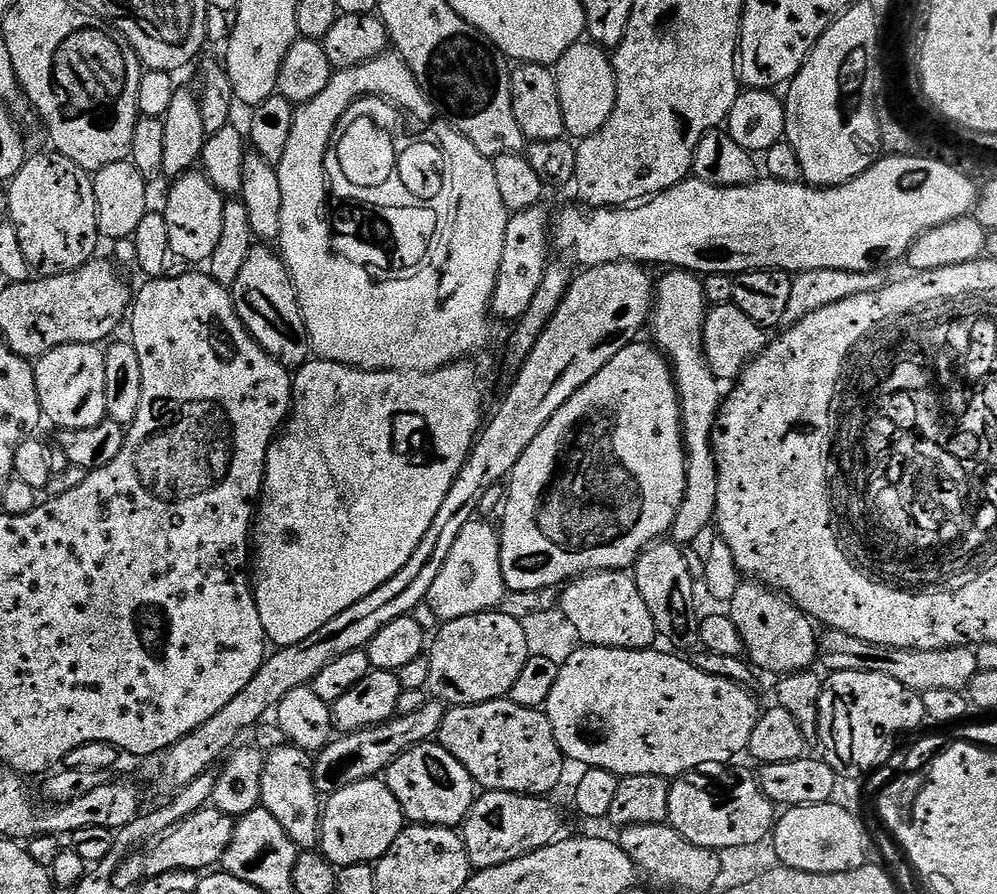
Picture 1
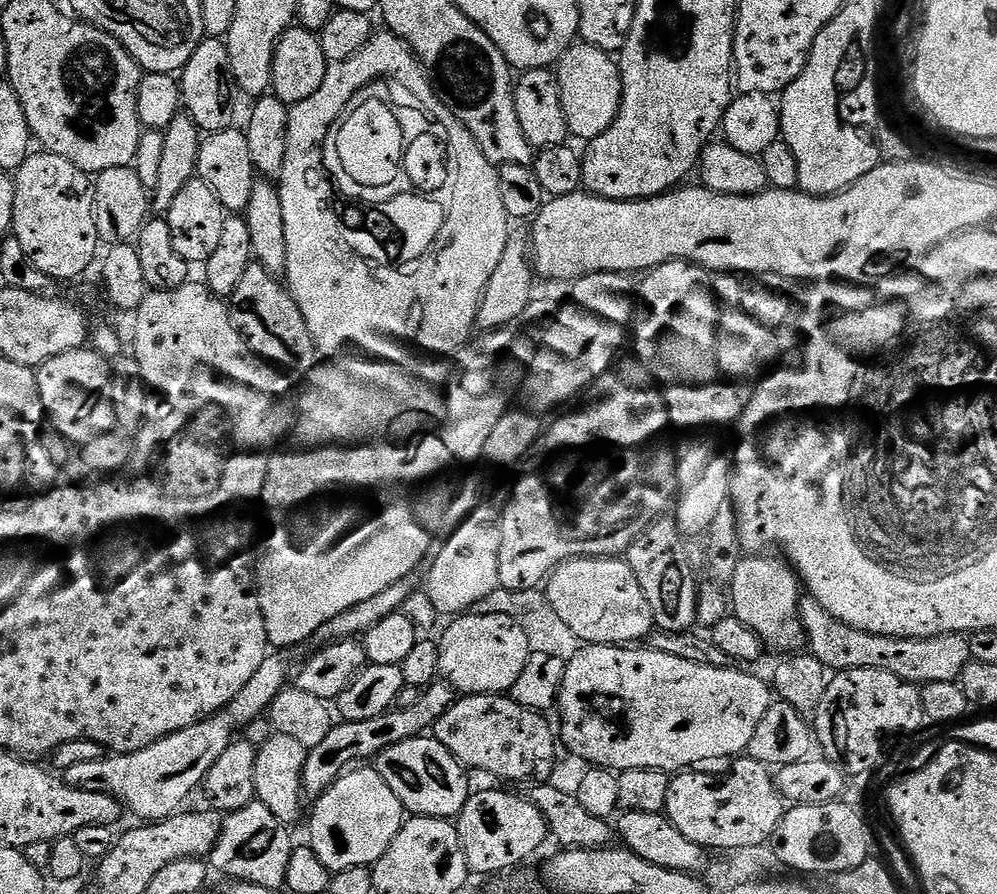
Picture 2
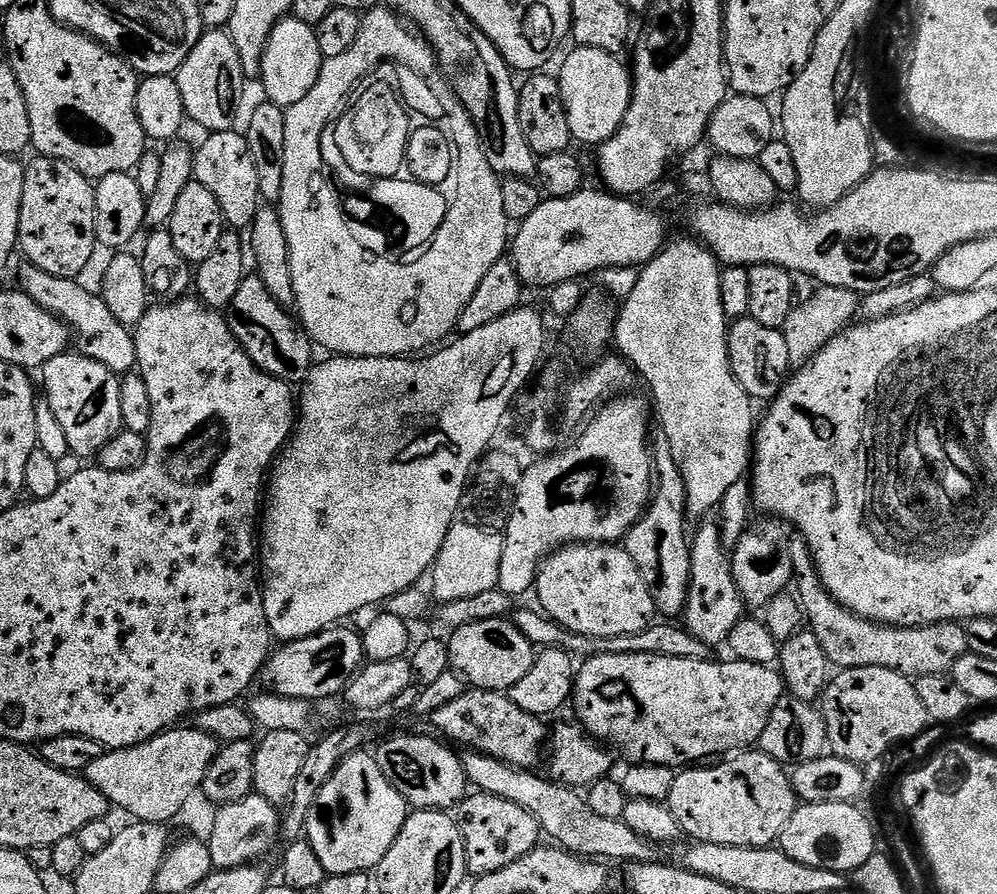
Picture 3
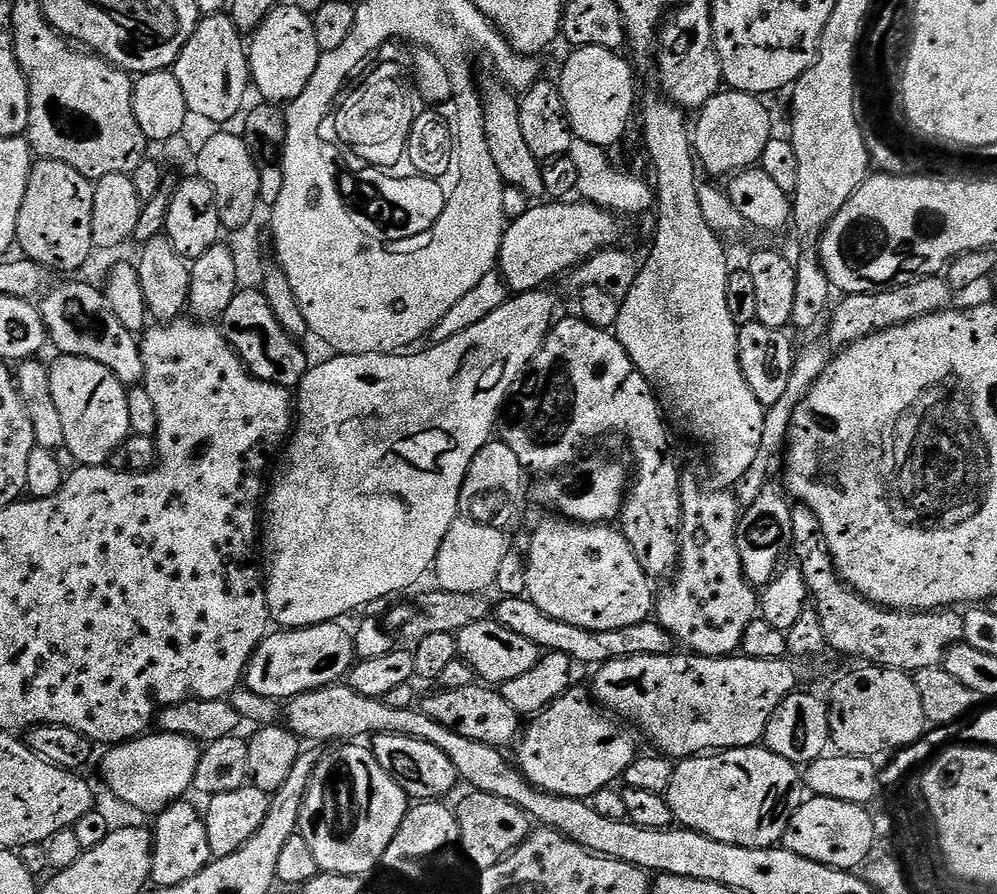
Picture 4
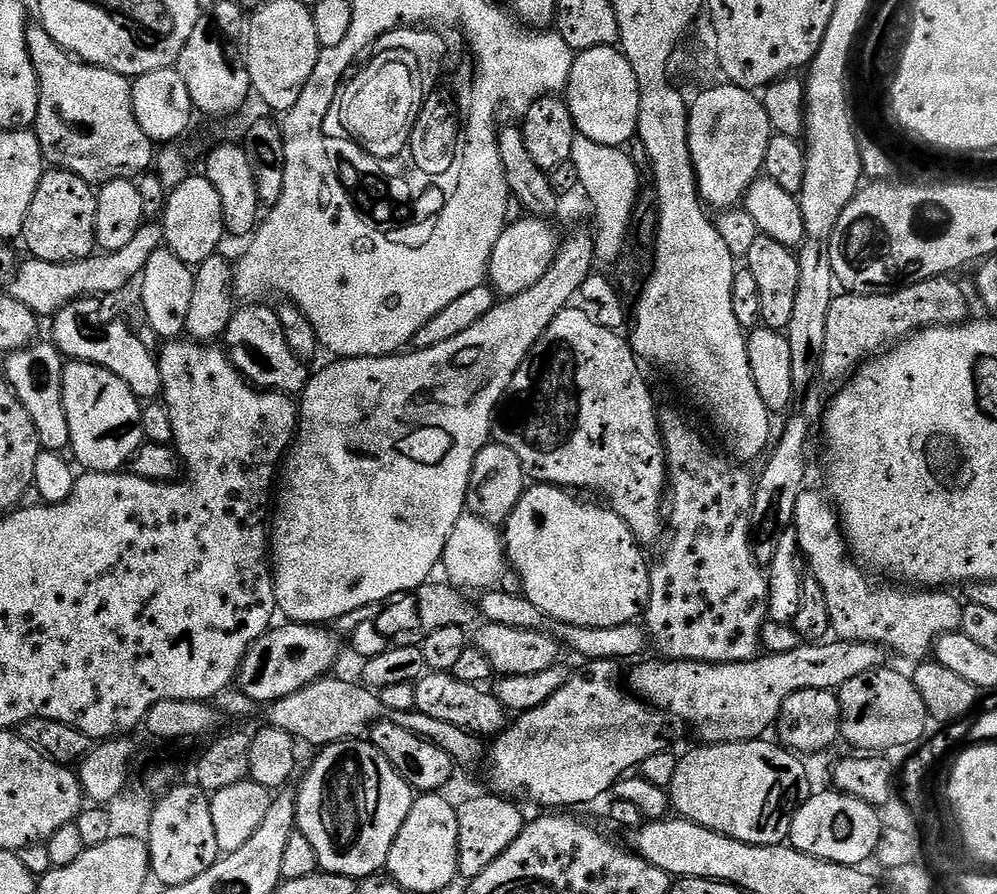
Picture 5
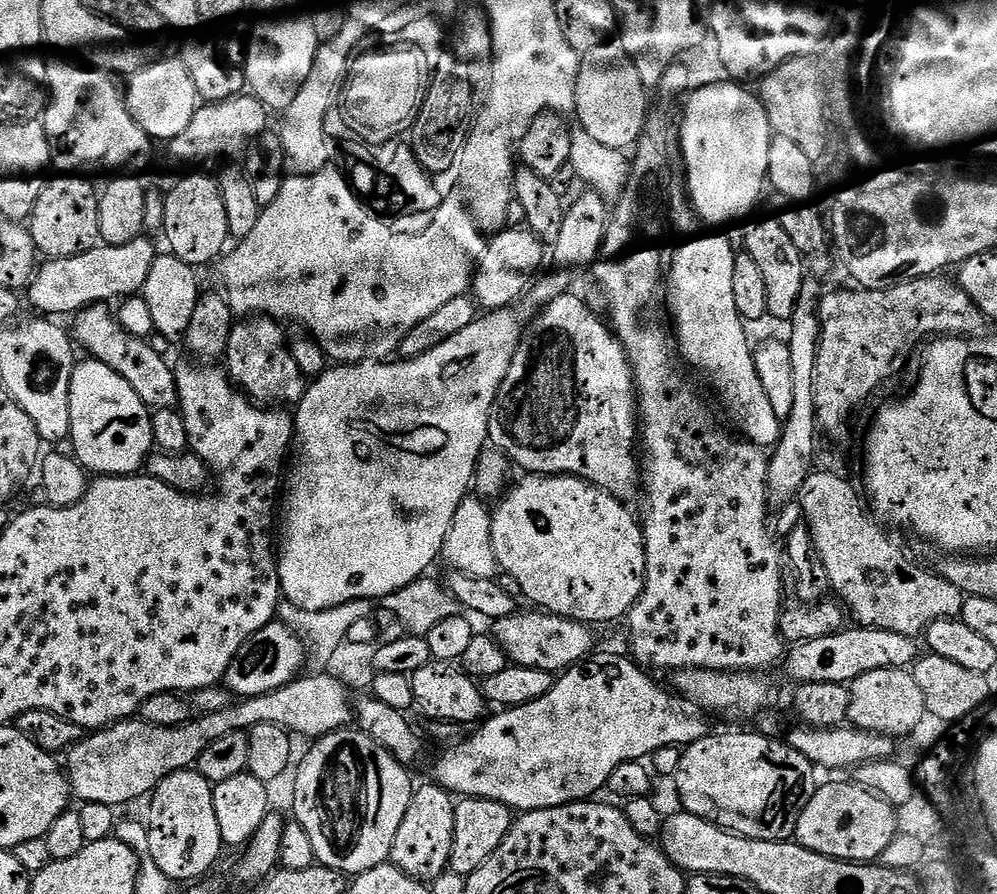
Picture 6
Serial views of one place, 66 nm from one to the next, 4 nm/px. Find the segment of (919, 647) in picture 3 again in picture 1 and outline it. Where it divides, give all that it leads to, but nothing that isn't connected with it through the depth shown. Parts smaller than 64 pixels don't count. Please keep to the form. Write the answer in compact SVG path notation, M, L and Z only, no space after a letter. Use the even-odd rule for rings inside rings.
M833 628L819 633L819 667L825 668L825 673L861 672L862 674L886 674L886 678L895 678L910 690L923 694L926 690L958 690L967 689L970 678L980 671L975 647L943 648L942 650L910 650L909 648L883 648L870 642L862 642L862 638L854 638L850 634L842 634L842 630Z

